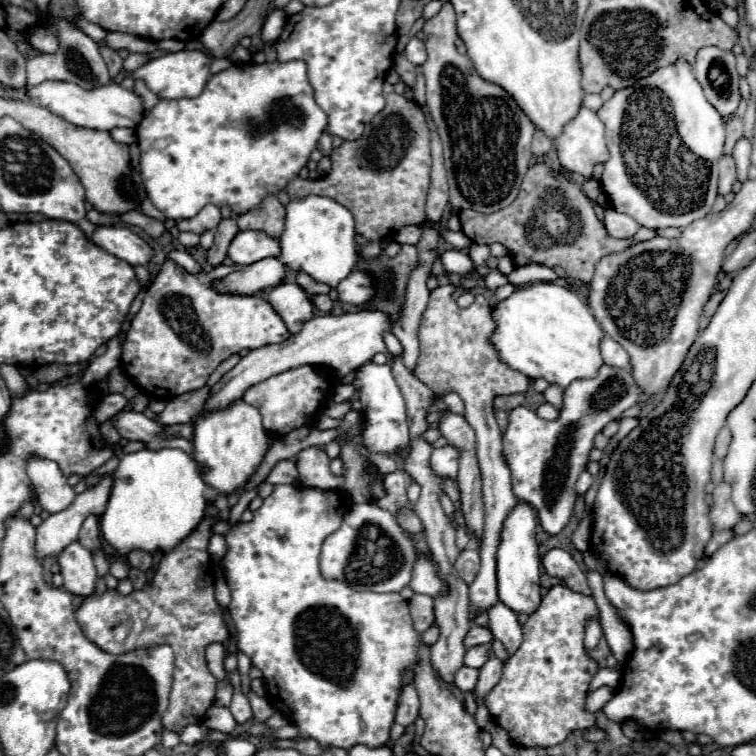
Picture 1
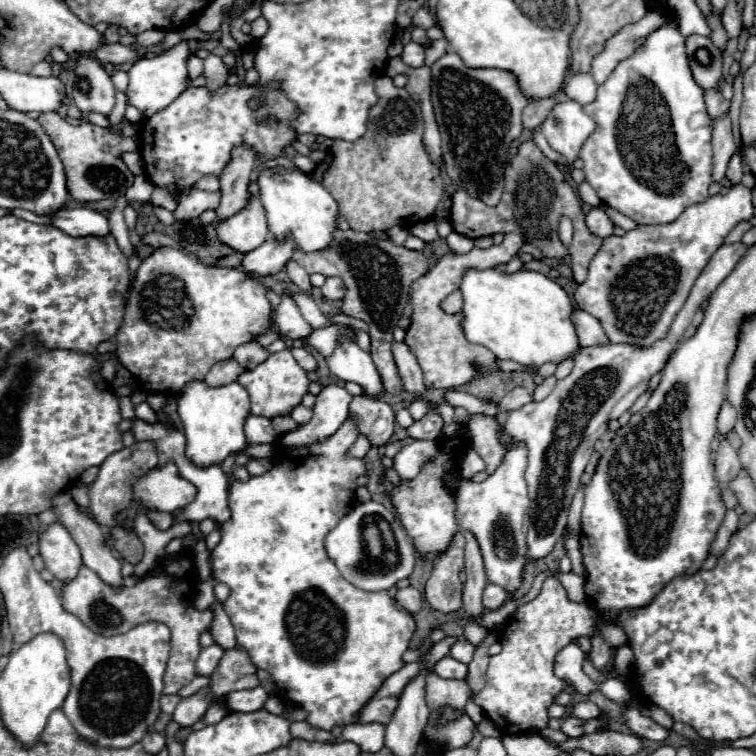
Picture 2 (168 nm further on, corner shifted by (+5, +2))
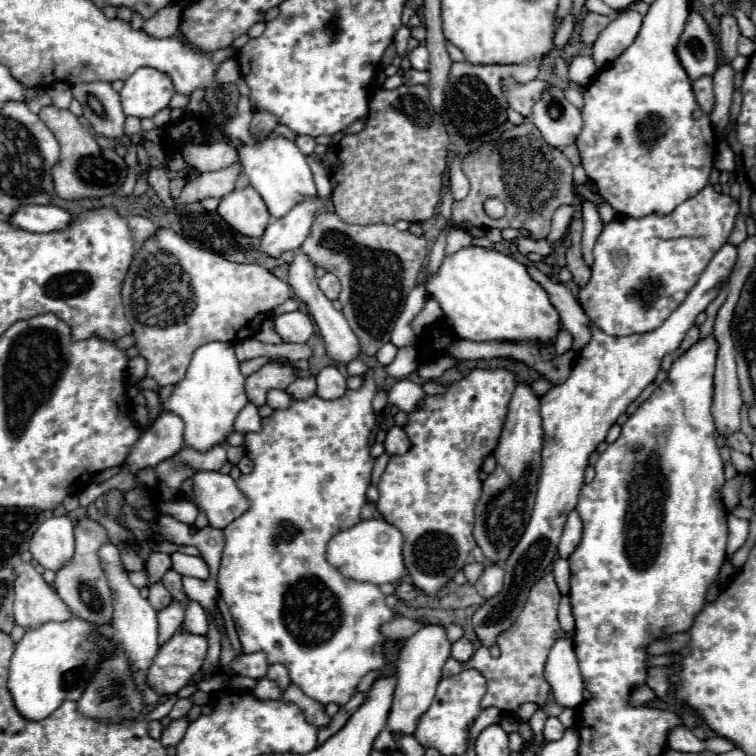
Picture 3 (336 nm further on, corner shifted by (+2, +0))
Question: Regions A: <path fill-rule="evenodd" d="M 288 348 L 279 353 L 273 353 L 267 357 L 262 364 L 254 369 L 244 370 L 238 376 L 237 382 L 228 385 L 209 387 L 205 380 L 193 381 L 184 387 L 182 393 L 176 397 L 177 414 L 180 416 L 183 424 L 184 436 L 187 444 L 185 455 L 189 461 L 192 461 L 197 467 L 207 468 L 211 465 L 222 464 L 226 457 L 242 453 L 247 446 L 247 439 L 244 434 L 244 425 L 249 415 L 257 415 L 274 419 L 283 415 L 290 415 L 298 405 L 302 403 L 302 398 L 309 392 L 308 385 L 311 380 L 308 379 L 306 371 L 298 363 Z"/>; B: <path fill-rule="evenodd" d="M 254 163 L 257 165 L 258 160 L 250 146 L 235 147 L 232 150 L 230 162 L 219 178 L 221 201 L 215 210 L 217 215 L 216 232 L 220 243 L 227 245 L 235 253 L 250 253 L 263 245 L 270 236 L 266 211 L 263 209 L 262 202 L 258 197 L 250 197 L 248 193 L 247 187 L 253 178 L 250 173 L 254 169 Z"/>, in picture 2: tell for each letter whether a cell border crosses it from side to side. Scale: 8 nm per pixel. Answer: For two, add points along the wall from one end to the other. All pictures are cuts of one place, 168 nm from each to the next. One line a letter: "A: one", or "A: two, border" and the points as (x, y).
A: two, border (237, 381), (249, 396), (249, 411), (251, 413)
B: two, border (250, 197), (240, 210), (223, 220), (217, 220)

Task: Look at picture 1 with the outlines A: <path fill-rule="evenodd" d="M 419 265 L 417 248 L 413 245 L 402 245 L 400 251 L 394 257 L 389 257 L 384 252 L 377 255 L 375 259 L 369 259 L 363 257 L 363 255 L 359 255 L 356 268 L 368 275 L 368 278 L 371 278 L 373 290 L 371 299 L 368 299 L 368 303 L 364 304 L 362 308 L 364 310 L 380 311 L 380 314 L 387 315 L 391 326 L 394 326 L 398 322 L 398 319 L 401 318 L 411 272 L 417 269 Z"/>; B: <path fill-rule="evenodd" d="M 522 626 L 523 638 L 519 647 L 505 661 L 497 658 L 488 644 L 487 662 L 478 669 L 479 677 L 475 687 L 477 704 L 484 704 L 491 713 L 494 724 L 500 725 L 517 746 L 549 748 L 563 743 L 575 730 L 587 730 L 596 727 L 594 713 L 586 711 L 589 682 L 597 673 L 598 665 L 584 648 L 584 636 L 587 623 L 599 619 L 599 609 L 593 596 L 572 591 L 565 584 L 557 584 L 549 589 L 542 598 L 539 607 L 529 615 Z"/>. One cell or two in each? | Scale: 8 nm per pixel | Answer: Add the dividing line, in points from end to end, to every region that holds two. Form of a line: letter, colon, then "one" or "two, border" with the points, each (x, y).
A: one
B: two, border (504, 661), (499, 680), (486, 693), (483, 699), (484, 703)

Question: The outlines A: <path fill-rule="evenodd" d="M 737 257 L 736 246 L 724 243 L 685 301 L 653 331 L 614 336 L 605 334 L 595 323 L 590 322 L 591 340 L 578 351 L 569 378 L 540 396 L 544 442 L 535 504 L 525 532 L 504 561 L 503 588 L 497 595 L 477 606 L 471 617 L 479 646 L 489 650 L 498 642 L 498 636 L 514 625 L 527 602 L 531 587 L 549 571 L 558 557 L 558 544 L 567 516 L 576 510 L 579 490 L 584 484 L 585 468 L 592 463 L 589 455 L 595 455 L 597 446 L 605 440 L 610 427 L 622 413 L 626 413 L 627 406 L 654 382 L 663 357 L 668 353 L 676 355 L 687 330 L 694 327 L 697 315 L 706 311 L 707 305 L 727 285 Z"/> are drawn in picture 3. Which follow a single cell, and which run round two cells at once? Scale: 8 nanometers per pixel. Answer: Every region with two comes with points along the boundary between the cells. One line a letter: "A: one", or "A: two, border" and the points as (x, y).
A: one

